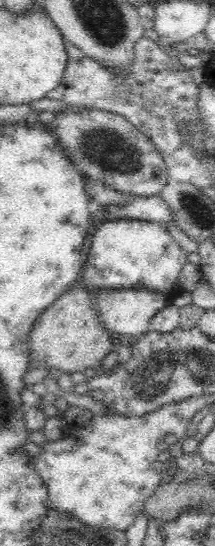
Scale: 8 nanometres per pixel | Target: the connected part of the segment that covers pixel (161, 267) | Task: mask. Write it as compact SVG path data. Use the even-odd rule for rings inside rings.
M114 219L104 222L96 228L92 236L92 247L86 260L86 266L80 274L80 282L92 288L120 289L120 288L146 288L159 294L176 296L180 293L178 278L180 271L188 263L188 254L172 239L164 225L142 219Z

